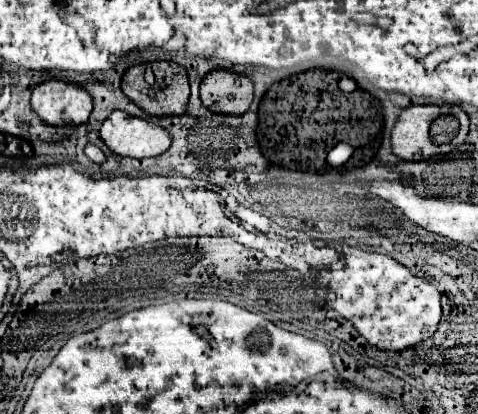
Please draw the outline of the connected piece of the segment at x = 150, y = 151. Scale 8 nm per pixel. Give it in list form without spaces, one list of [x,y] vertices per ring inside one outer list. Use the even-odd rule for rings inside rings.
[[[112,112],[100,126],[100,138],[118,156],[152,158],[168,150],[170,134],[142,118],[126,112]]]

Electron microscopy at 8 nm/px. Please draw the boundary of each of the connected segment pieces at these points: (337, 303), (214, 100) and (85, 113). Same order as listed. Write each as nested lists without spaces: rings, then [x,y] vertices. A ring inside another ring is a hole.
[[[344,246],[344,266],[340,270],[320,270],[320,276],[328,282],[328,292],[334,296],[328,306],[346,318],[368,344],[380,350],[400,352],[432,338],[442,318],[440,292],[390,256]]]
[[[212,70],[200,84],[200,98],[204,108],[216,114],[242,116],[252,104],[254,86],[246,76]]]
[[[46,80],[32,92],[32,110],[50,126],[80,126],[88,122],[92,98],[64,80]]]

